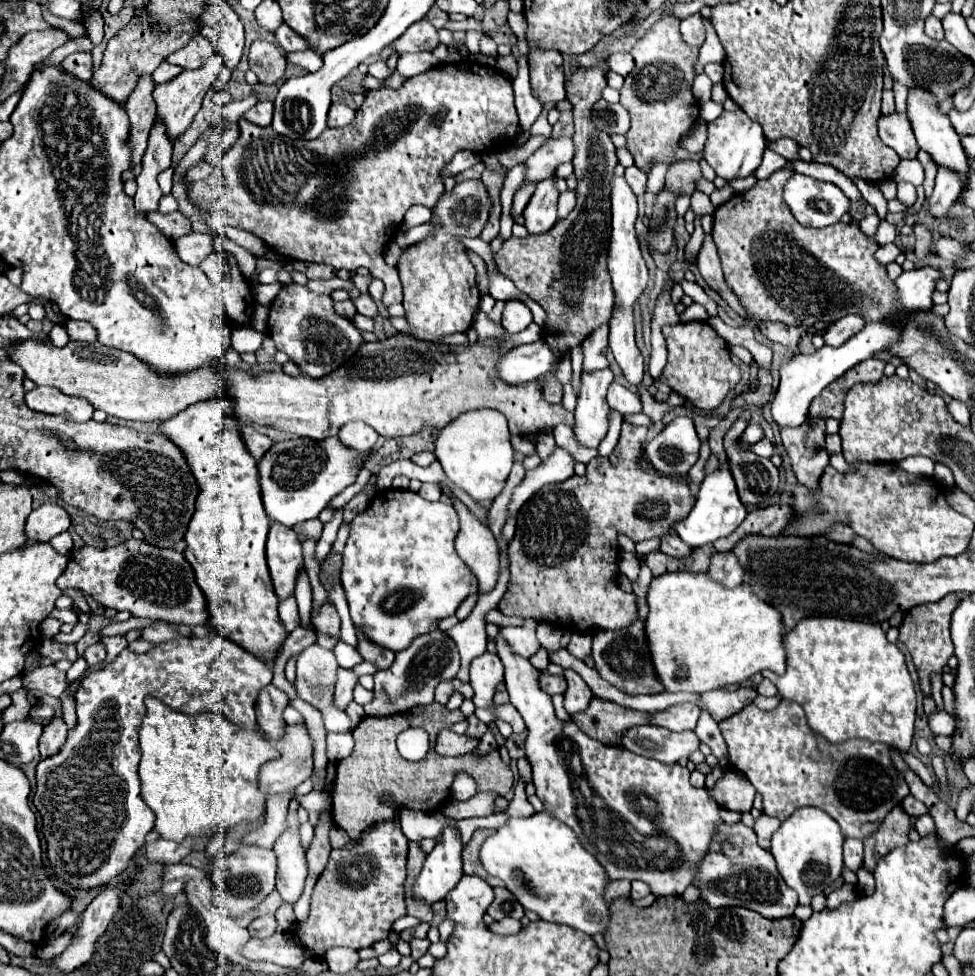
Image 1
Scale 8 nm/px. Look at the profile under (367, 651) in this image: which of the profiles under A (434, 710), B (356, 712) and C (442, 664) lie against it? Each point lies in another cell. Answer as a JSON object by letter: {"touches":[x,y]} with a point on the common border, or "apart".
{"A":"apart","B":"apart","C":{"touches":[390,665]}}

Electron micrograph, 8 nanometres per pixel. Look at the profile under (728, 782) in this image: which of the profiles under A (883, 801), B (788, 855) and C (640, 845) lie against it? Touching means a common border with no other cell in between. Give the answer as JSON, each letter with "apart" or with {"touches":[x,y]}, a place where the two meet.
{"A":{"touches":[744,776]},"B":"apart","C":{"touches":[713,799]}}

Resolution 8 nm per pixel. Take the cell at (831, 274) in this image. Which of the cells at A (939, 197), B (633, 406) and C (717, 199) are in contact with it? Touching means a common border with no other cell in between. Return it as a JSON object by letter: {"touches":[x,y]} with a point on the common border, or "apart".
{"A":"apart","B":"apart","C":{"touches":[726,201]}}

